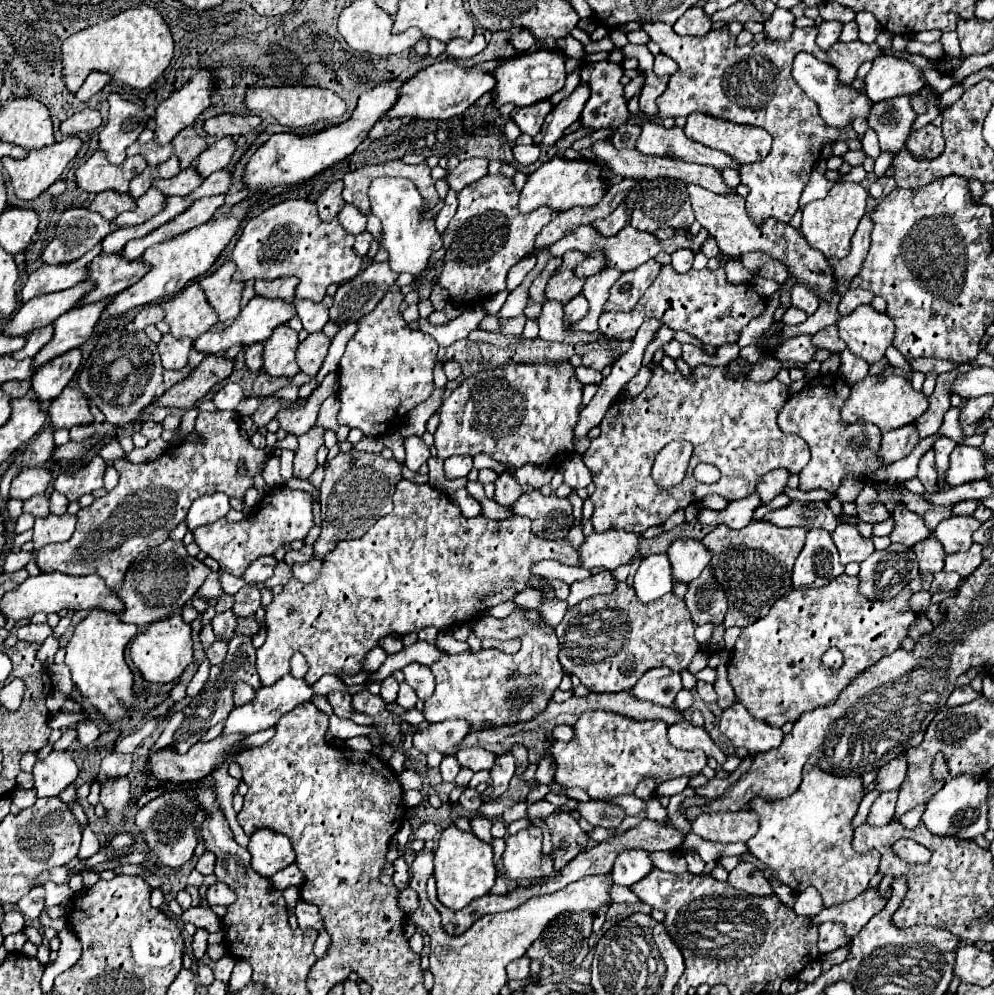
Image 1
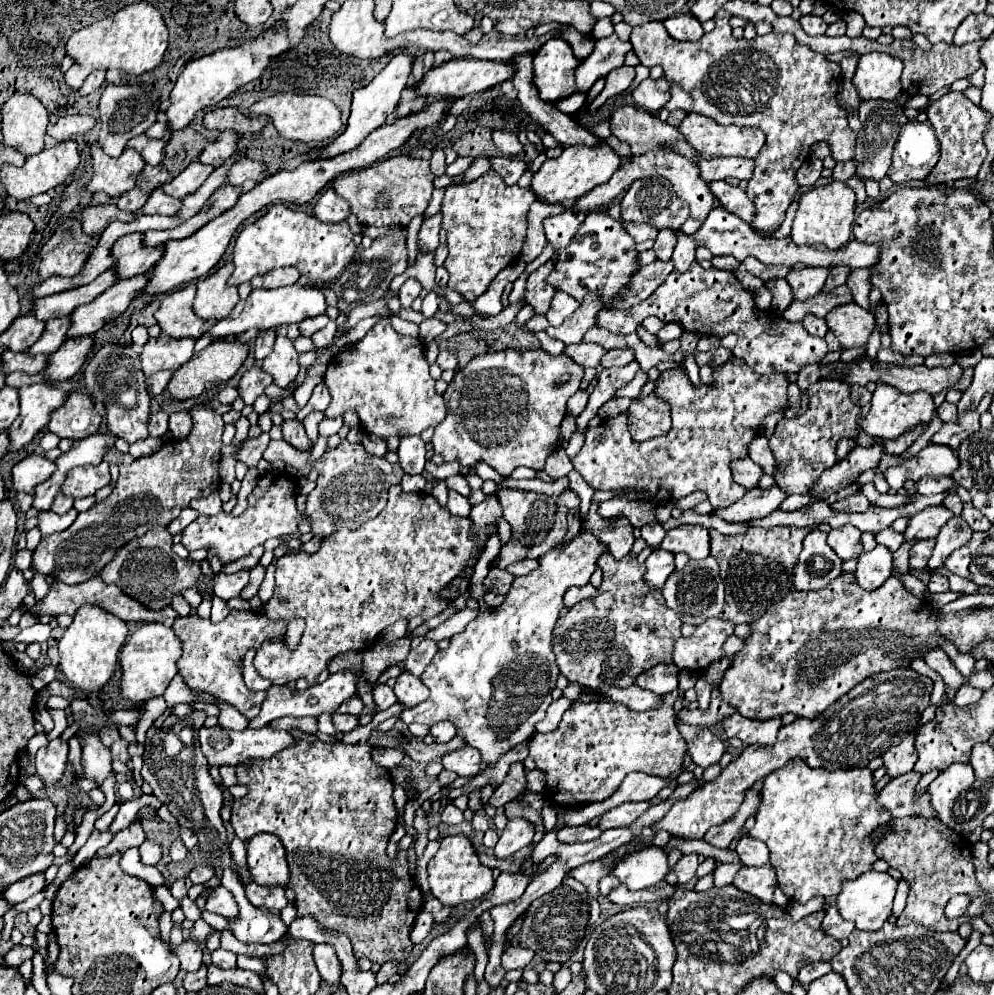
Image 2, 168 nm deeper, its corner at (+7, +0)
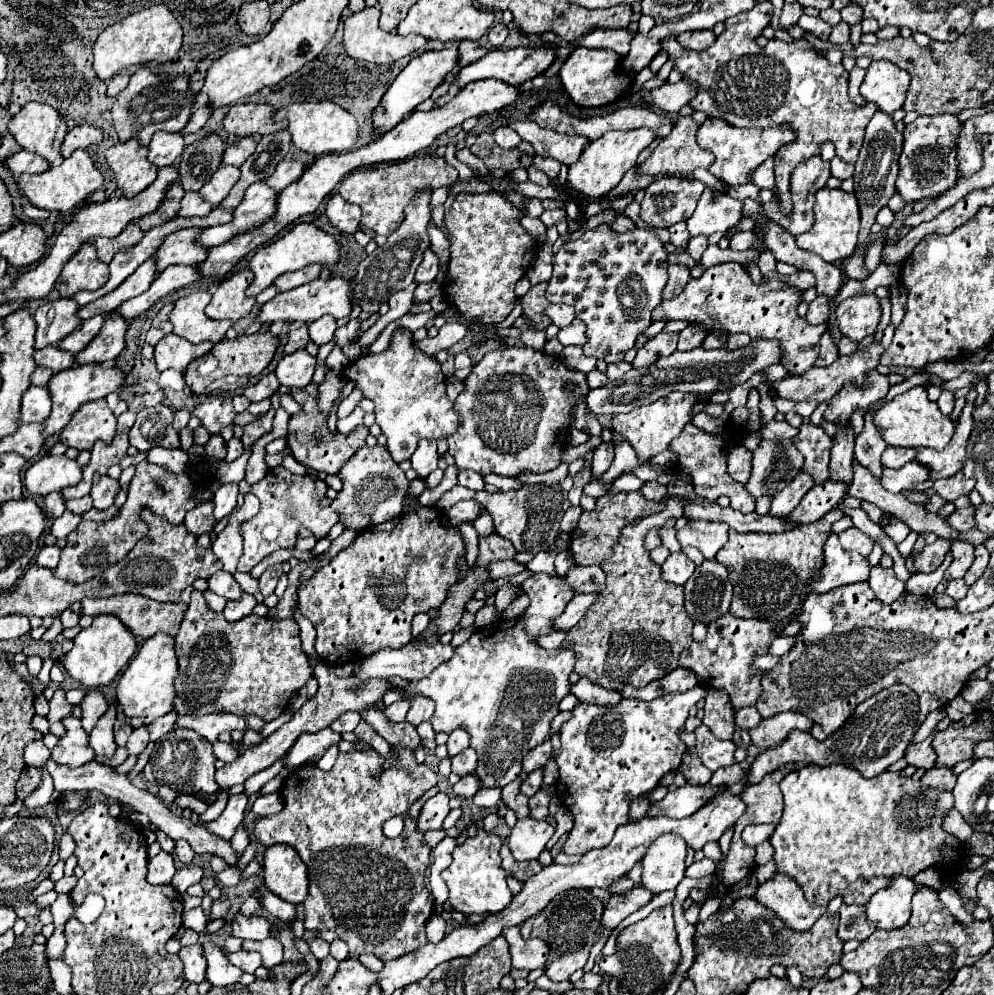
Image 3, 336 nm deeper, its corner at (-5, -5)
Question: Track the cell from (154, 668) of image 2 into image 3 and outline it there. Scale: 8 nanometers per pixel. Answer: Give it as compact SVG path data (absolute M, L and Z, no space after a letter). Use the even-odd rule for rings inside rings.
M157 633L149 637L135 659L127 665L123 671L119 683L117 683L117 701L119 707L127 717L137 717L143 721L143 725L153 723L157 717L163 717L171 711L171 705L175 703L175 677L179 673L179 663L175 657L175 639L165 633Z

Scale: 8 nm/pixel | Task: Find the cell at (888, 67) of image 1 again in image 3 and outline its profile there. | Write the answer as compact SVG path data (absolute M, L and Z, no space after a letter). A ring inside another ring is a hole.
M873 61L861 83L861 95L891 115L903 107L909 81L909 73L895 63Z

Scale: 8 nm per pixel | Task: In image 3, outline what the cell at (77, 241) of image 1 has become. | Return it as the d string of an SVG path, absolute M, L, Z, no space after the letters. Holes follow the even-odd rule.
M91 243L83 245L71 261L63 267L55 289L61 293L61 297L71 297L73 293L81 289L99 289L109 277L109 265L103 265L95 253L95 247Z

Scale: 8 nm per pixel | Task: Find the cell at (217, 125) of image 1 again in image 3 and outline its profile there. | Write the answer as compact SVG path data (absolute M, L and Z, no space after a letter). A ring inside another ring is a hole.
M247 103L247 105L233 105L229 109L229 113L225 115L223 119L223 127L227 133L231 135L237 135L237 137L245 137L245 135L267 135L267 133L277 133L279 129L285 129L287 127L287 121L279 121L279 123L273 123L271 117L273 117L275 109L271 105L257 105L257 103Z

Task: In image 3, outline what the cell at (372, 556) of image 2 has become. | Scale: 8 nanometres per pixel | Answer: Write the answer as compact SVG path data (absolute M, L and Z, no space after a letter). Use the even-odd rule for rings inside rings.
M407 495L407 501L403 501L403 513L395 521L363 529L363 533L359 533L347 549L317 569L309 581L299 583L299 613L317 629L317 655L327 665L335 665L337 661L361 661L385 647L399 649L407 645L413 639L411 619L417 613L427 613L443 603L449 587L459 581L457 559L465 553L467 549L459 529L445 527L439 509L423 507L417 497Z

